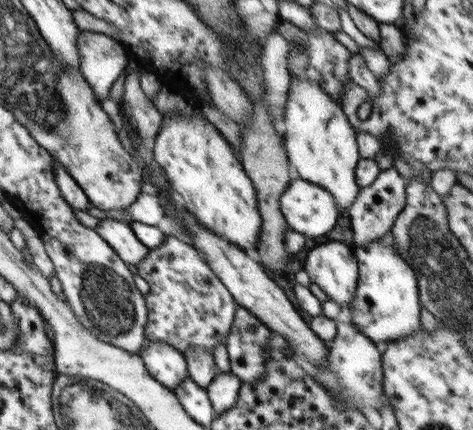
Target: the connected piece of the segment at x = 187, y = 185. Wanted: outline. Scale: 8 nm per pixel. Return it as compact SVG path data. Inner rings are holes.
M195 113L190 116L186 114L163 116L163 126L155 137L152 153L158 166L165 171L173 190L183 197L186 209L199 224L246 253L253 256L257 254L262 227L261 213L257 207L257 194L255 194L252 180L235 157L233 148L215 129L215 126L211 125L204 116L199 117Z

